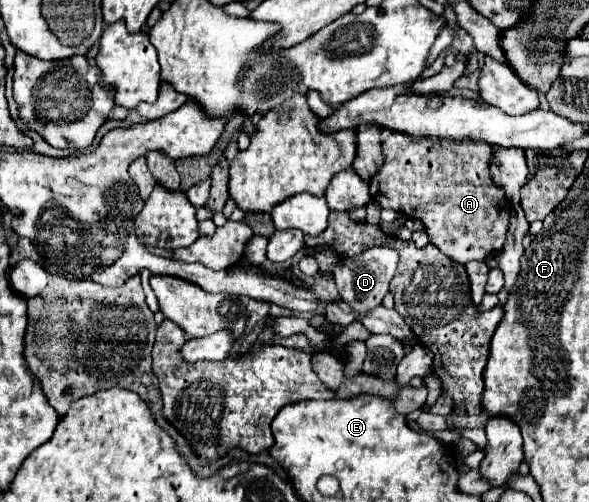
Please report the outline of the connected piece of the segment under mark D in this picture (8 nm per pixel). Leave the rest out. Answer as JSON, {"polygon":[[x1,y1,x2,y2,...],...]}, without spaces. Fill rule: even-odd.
{"polygon":[[371,247,369,251,361,253,357,259,339,261,333,271,333,279,337,283,341,299,345,303,349,303,355,311,361,311,361,313,371,311,373,307,381,305,383,297,389,291,389,281,395,275,397,261,399,261,399,255,391,247]]}

